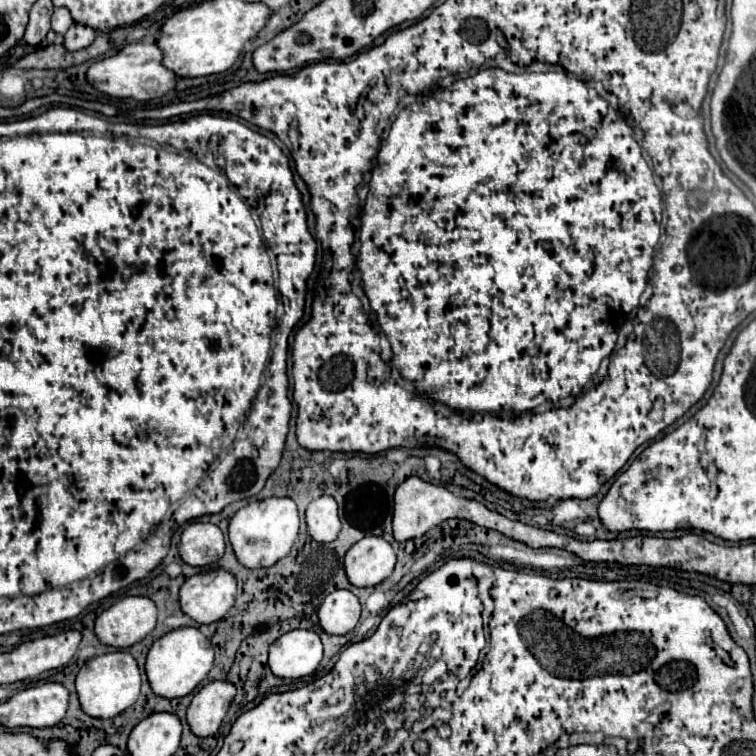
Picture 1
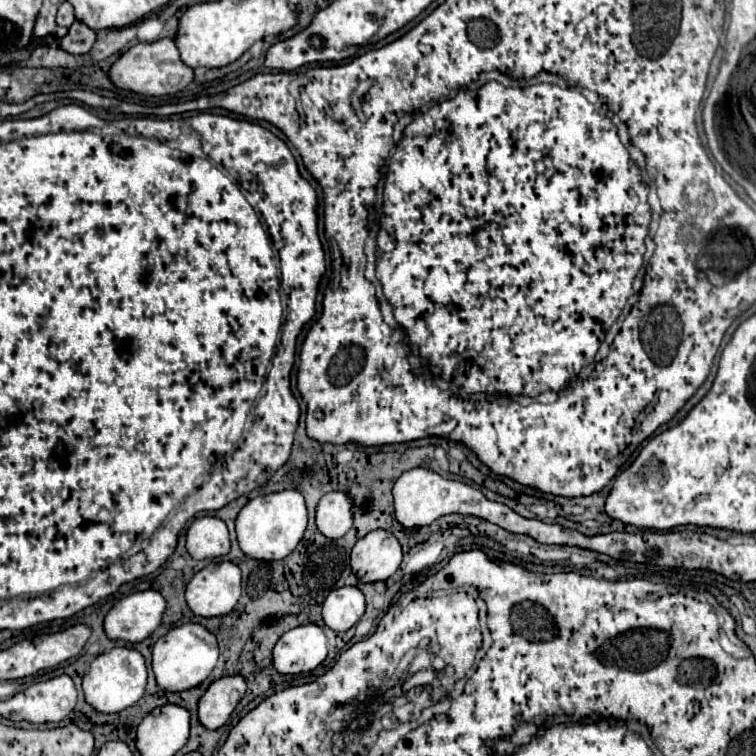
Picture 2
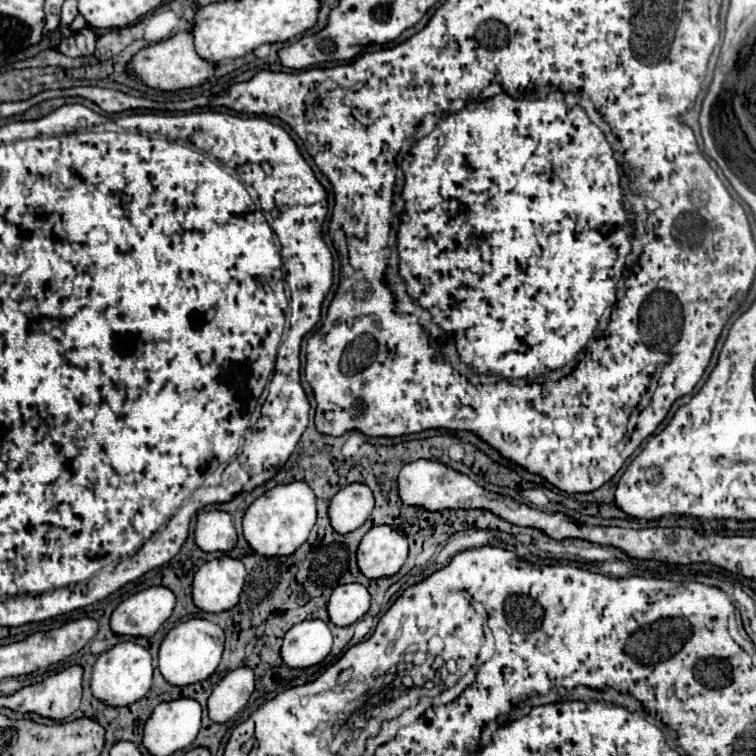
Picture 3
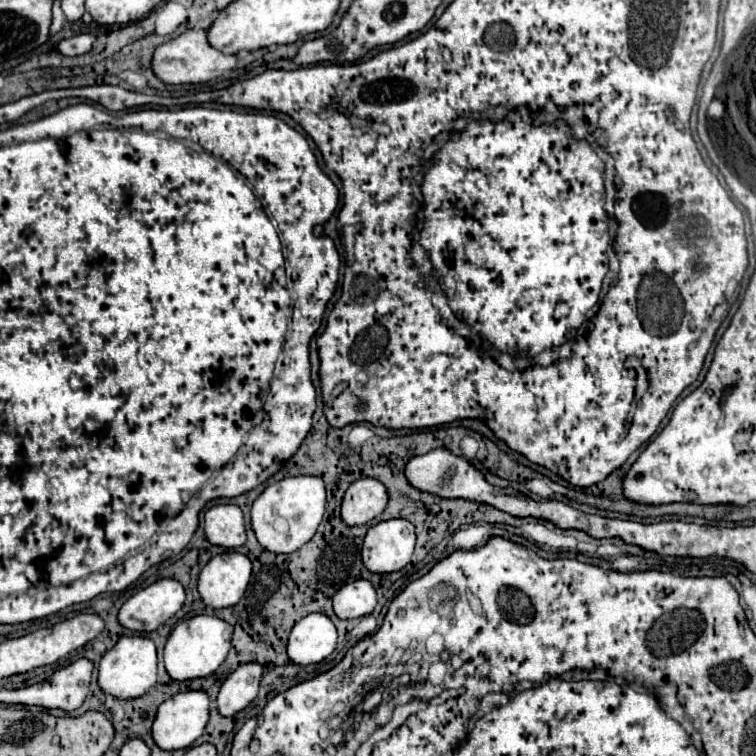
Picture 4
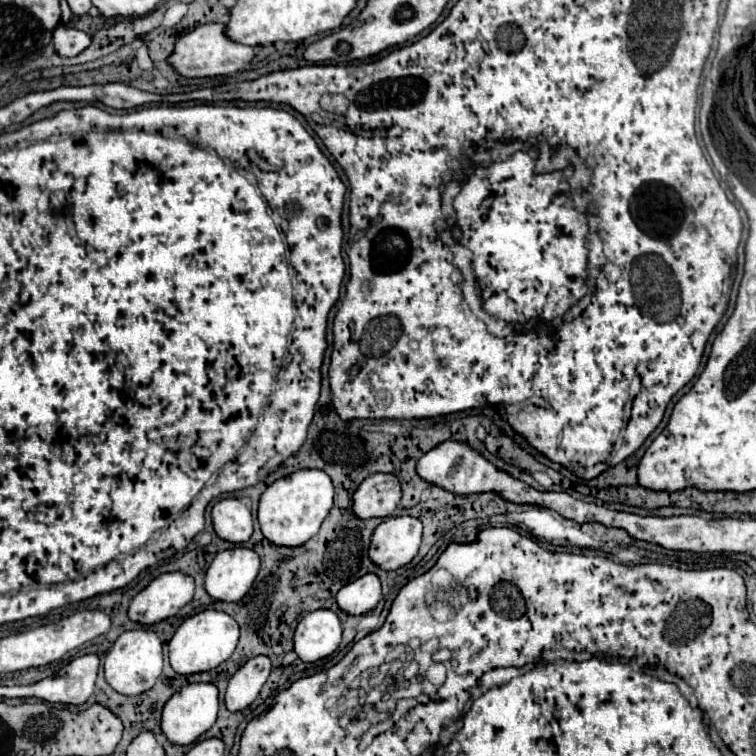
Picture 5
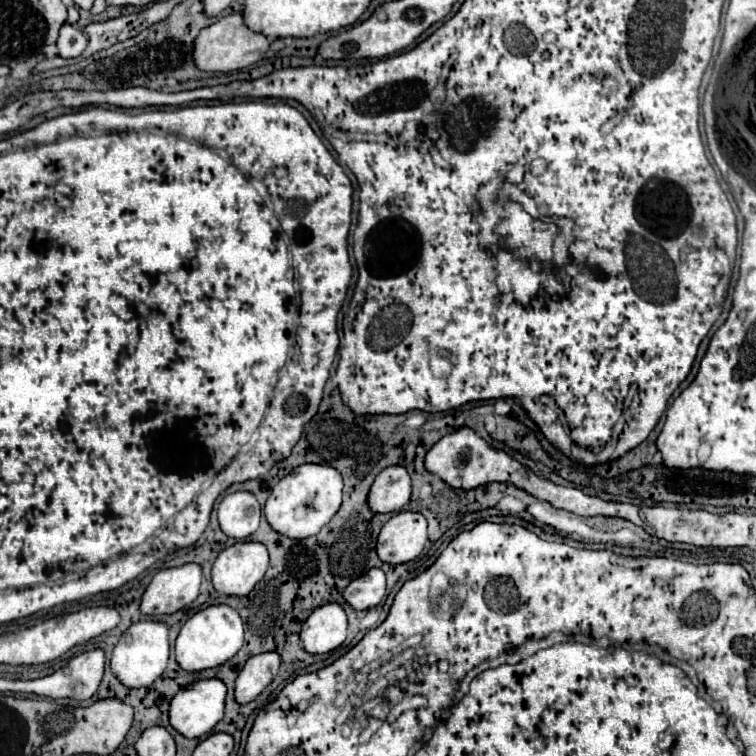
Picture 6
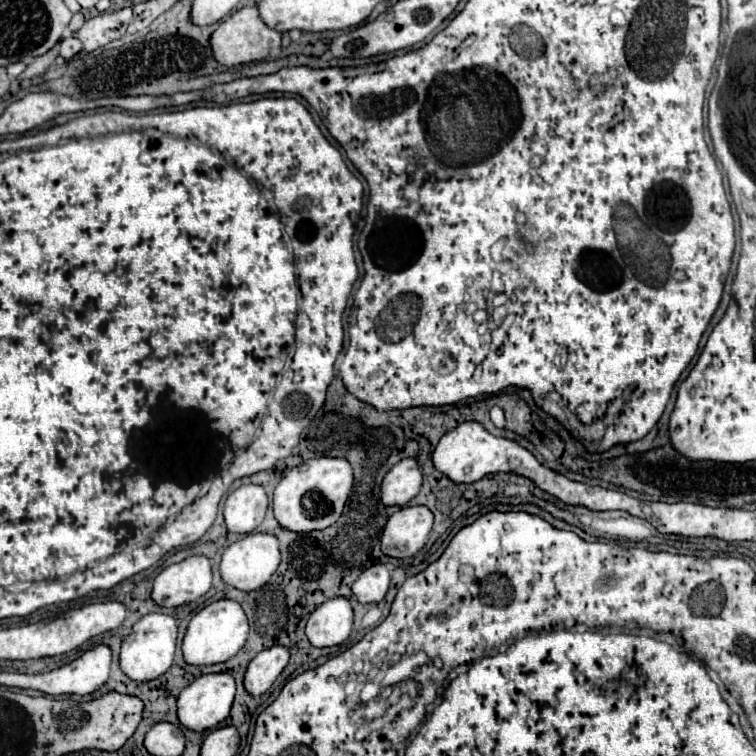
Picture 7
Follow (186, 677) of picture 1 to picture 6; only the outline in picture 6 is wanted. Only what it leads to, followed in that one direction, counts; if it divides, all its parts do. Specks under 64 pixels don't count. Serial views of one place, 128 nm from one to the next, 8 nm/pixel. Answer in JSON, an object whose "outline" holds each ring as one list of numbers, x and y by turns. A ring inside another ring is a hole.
{"outline":[[216,604,196,612,192,618,184,622,176,638,174,650,176,650,176,660,184,670,198,672,220,666,226,660,230,660,242,648,242,642,244,642,244,622,240,614,226,604]]}

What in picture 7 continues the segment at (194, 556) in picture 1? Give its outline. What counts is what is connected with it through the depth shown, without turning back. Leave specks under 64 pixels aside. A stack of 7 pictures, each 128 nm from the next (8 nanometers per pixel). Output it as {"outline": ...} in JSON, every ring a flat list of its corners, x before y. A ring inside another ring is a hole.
{"outline":[[246,484,230,492,224,504,224,520,230,532,248,534,258,528,268,510,266,490,258,484]]}

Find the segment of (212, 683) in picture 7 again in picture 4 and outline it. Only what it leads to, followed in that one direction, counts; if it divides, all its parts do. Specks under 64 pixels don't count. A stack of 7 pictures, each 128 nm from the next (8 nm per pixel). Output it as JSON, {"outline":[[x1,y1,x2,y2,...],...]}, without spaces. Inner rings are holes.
{"outline":[[204,690,180,692,160,704,154,726,152,726,152,736,162,750,188,748,204,732,208,718,210,718,210,696]]}

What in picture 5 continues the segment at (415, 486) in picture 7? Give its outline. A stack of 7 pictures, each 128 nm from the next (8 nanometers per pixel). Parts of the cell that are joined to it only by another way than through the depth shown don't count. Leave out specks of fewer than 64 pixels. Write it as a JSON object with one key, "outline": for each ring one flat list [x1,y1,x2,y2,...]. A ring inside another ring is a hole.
{"outline":[[372,474,354,492,354,514,362,520,390,516,402,498,400,480,394,474]]}

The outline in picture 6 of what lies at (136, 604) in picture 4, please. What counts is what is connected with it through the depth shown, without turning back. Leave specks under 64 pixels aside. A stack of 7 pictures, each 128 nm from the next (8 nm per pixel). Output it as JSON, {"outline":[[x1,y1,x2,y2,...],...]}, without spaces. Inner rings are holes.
{"outline":[[194,562,160,570,148,584,140,610,148,616,174,614,198,598,200,584,202,568]]}

